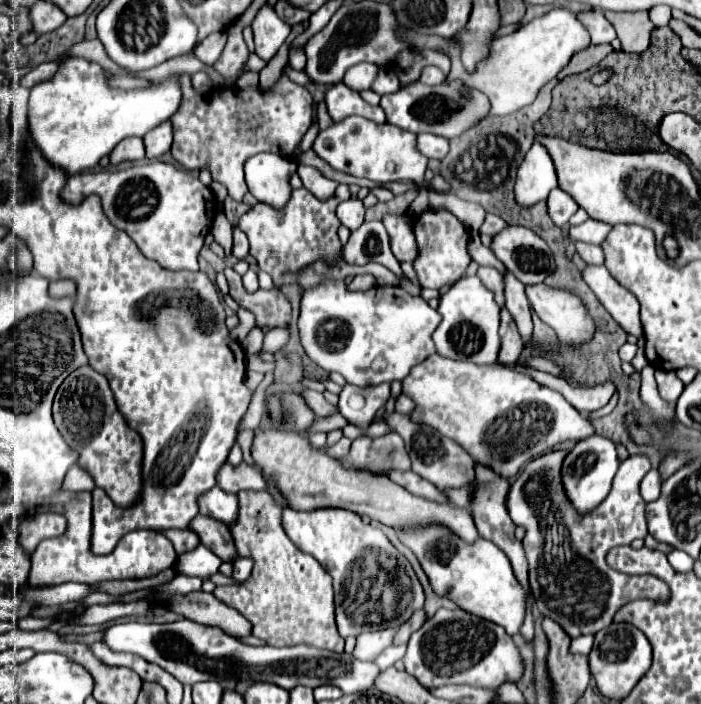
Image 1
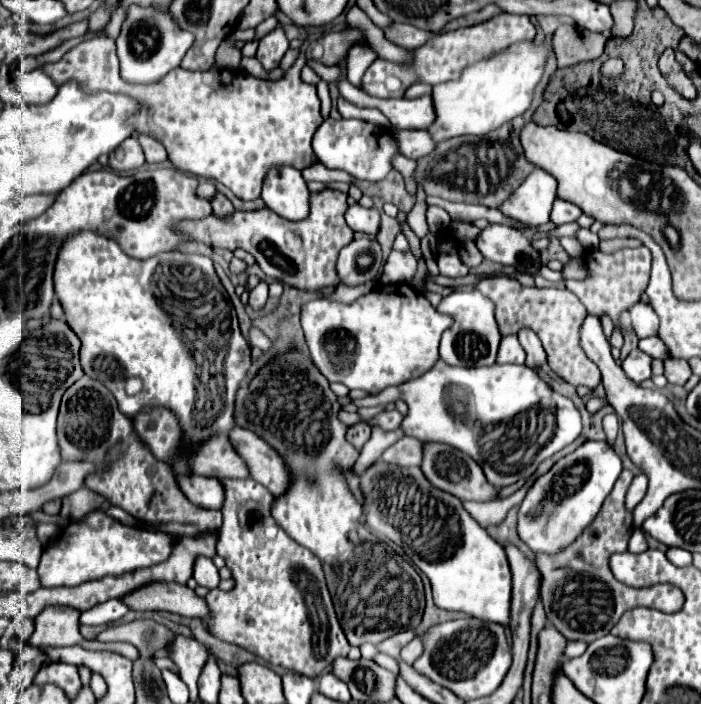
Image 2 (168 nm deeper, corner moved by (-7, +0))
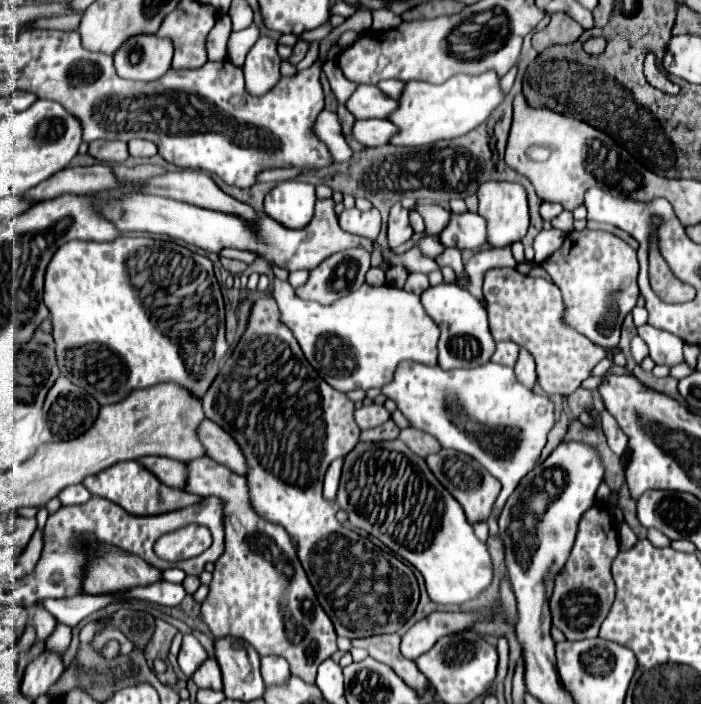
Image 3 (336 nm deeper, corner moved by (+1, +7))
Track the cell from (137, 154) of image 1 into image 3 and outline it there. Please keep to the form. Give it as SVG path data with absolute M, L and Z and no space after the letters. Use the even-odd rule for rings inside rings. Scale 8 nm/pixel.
M106 139L92 141L88 153L104 163L124 163L130 155L128 145L124 141L106 141Z

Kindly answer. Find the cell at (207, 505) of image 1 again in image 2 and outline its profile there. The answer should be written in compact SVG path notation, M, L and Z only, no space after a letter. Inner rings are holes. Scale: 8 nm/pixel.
M180 474L176 476L180 490L184 496L200 506L200 508L220 508L224 500L224 488L218 480L212 480L208 476L198 476L198 474Z

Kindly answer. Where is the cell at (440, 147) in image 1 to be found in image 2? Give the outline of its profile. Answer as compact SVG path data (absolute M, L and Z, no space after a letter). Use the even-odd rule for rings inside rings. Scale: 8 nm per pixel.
M424 130L396 132L396 144L400 144L400 154L404 154L406 158L412 158L412 160L426 156L436 148L436 142Z

